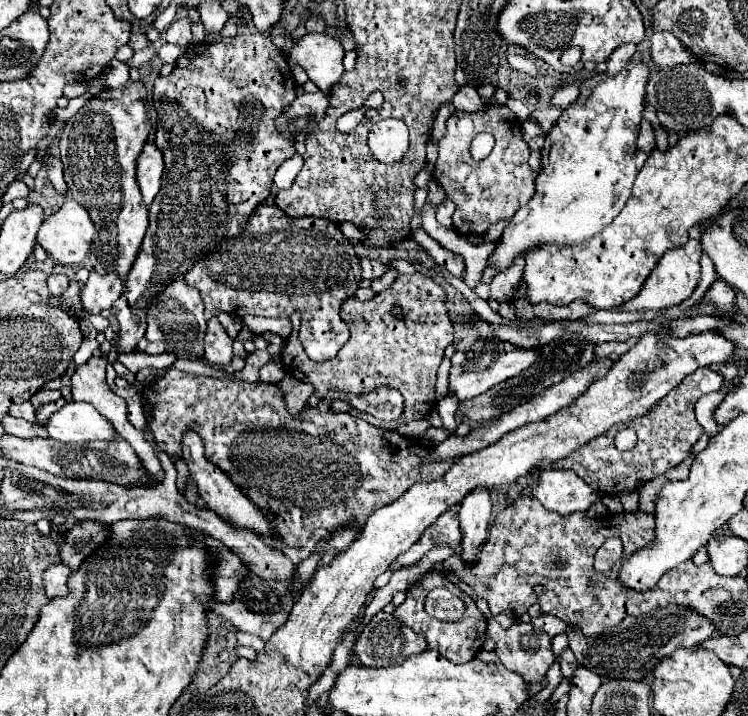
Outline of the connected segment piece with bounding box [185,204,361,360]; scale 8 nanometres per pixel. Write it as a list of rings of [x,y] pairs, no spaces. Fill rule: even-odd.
[[[261,204],[251,212],[251,218],[247,220],[243,232],[231,238],[231,242],[219,244],[215,252],[199,260],[185,274],[185,280],[189,286],[199,290],[207,318],[215,316],[217,312],[229,312],[235,316],[251,314],[275,318],[291,316],[291,312],[297,310],[301,314],[299,338],[307,356],[313,360],[333,360],[350,337],[348,326],[339,318],[339,310],[343,300],[355,296],[361,280],[361,266],[359,258],[355,256],[353,244],[341,234],[335,222],[325,218],[291,218],[273,204]]]

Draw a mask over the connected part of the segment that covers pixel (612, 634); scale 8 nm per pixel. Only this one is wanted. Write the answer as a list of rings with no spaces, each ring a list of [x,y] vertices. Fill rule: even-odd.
[[[669,604],[665,608],[657,608],[649,614],[641,616],[627,616],[623,622],[609,632],[603,632],[599,636],[585,636],[579,628],[569,626],[569,648],[573,650],[577,662],[591,672],[607,678],[625,678],[625,680],[645,680],[651,670],[671,652],[675,652],[679,646],[693,648],[707,638],[711,638],[715,632],[715,624],[701,616],[699,612],[687,608],[687,606],[675,606]]]

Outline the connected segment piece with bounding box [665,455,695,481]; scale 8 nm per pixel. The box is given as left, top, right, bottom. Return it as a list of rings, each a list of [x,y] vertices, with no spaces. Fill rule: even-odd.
[[[690,455],[681,464],[677,465],[674,468],[669,469],[665,473],[665,474],[667,474],[667,476],[669,476],[669,480],[667,480],[667,481],[687,479],[687,477],[689,475],[689,469],[691,467],[691,464],[693,463],[694,459],[695,459],[695,455]]]

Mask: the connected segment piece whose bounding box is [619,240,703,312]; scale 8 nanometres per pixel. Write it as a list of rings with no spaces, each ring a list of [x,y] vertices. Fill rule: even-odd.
[[[689,240],[685,246],[679,246],[675,250],[669,250],[659,264],[655,266],[653,274],[647,278],[647,282],[643,284],[643,290],[631,298],[629,302],[625,302],[625,306],[619,306],[619,312],[637,312],[637,310],[651,310],[651,308],[669,308],[669,306],[677,306],[683,300],[687,300],[695,286],[699,284],[701,278],[701,266],[699,266],[699,258],[701,258],[703,250],[701,250],[701,242],[699,240]]]

